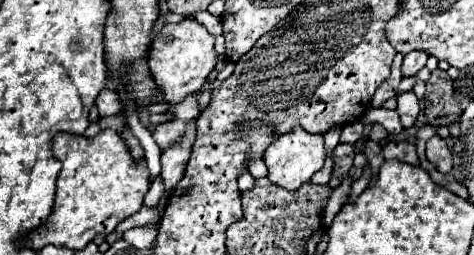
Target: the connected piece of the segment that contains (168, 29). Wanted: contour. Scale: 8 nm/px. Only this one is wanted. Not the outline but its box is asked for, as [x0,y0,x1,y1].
[148,19,216,103]

